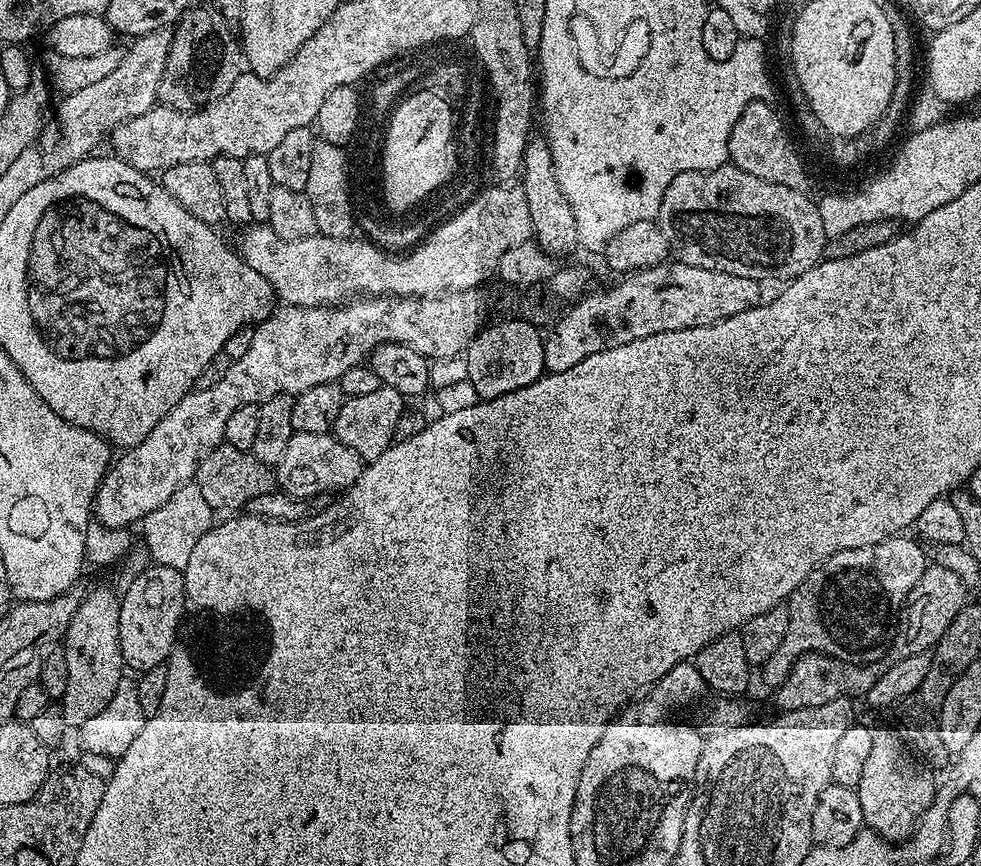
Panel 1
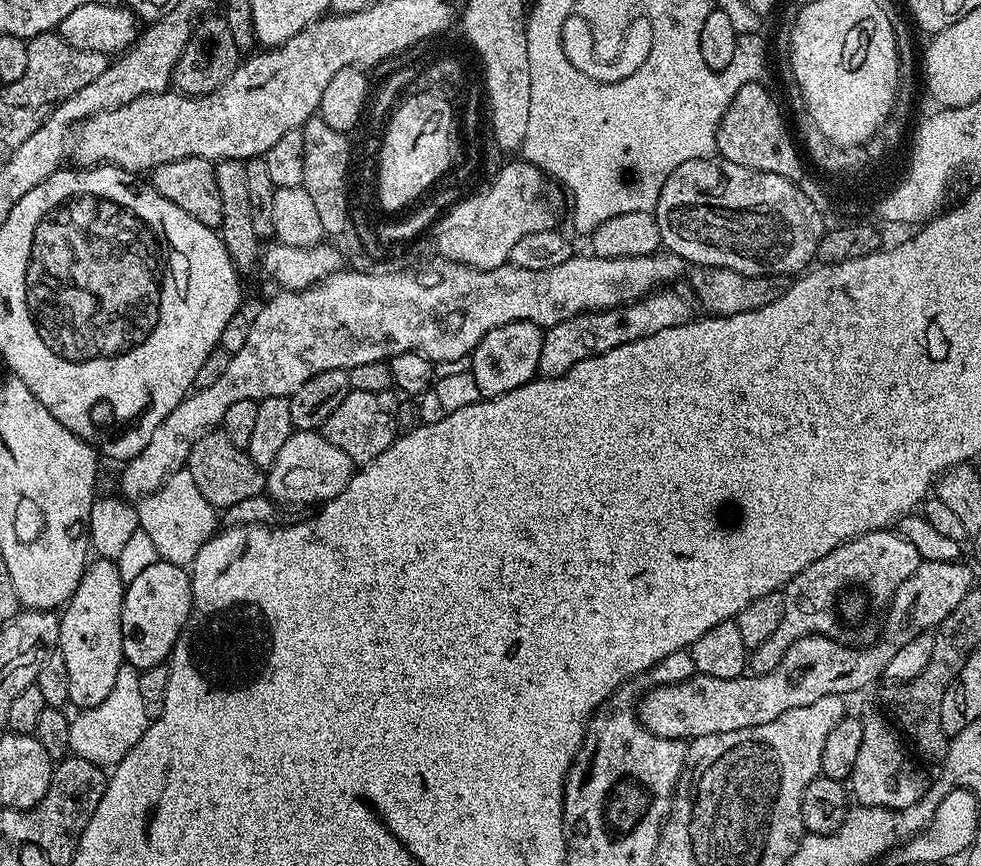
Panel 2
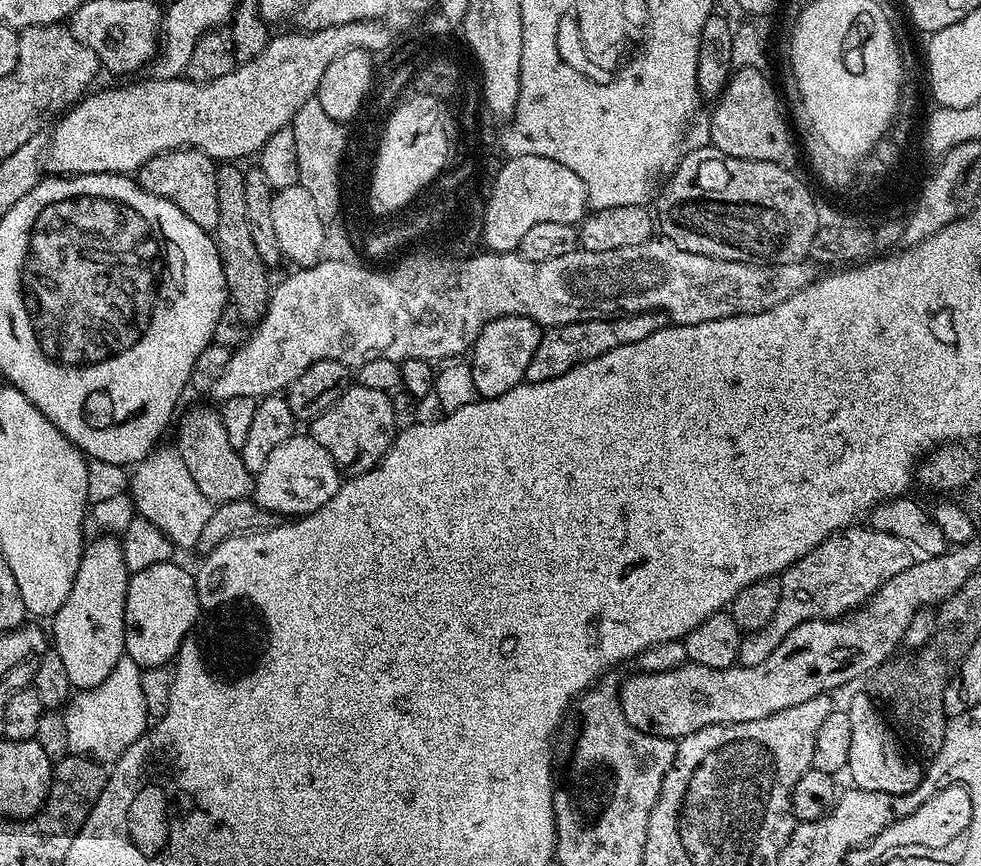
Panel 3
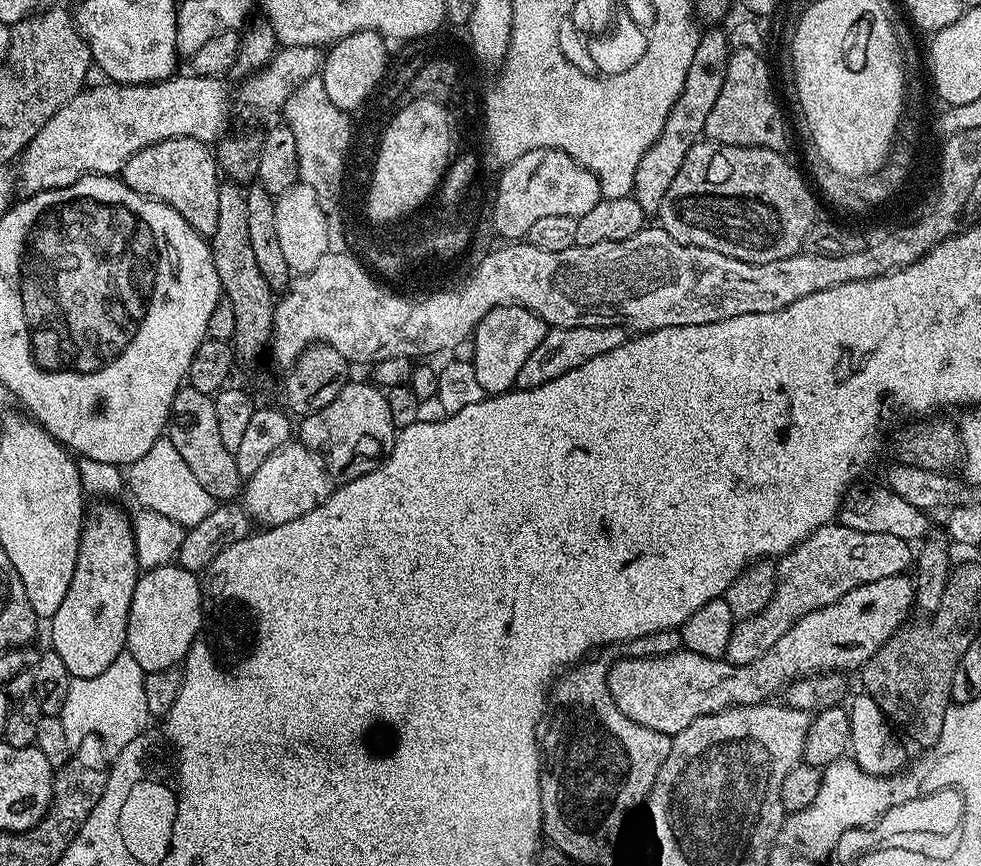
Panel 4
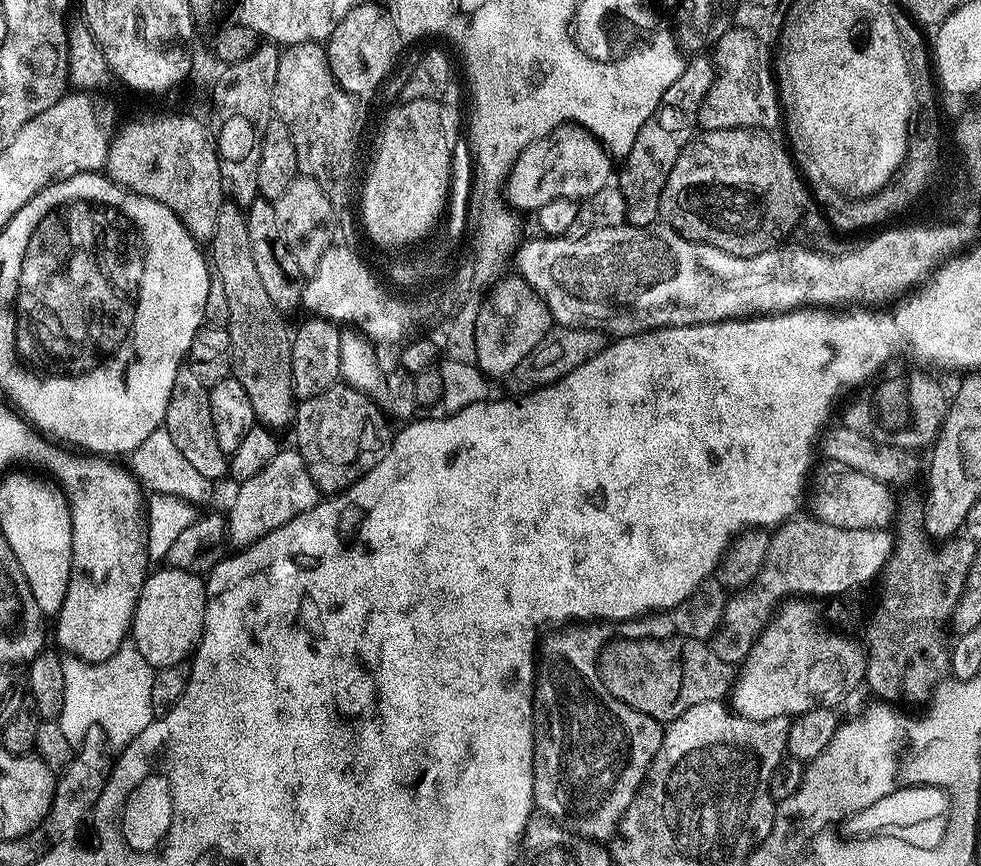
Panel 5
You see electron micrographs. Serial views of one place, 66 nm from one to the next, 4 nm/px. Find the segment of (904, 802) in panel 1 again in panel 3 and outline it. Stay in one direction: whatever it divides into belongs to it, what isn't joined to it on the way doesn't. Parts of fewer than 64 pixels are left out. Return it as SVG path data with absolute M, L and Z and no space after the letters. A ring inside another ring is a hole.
M861 690L853 694L852 701L846 705L846 711L850 718L850 758L846 776L852 779L851 783L867 792L892 795L905 795L918 787L925 769L919 768L904 753L900 745L901 737L894 731L877 701L867 691Z

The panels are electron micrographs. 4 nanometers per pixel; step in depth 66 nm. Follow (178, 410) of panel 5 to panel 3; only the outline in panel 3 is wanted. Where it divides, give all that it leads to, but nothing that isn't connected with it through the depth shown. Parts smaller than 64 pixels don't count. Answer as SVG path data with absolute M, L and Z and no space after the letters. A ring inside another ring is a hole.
M192 410L182 420L178 428L176 451L188 466L198 489L213 504L245 500L255 489L255 475L246 470L239 449L230 445L230 438L223 429L217 411Z

